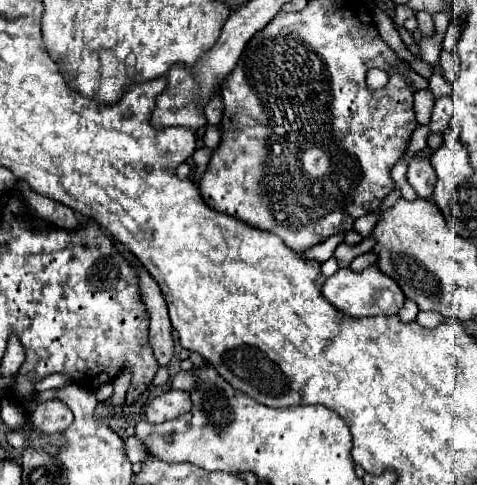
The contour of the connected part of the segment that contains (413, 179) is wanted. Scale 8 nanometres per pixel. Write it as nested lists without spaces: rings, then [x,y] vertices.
[[[415,156],[409,162],[407,180],[415,188],[415,192],[417,192],[419,198],[423,198],[423,200],[431,200],[433,198],[433,188],[435,188],[437,176],[435,176],[435,170],[431,168],[431,164],[429,164],[427,158],[423,160],[423,158]]]

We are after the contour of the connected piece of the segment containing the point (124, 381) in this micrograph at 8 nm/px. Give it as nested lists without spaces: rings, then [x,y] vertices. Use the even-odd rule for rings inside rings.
[[[125,368],[113,382],[113,396],[109,400],[105,400],[103,404],[105,406],[121,406],[125,402],[125,392],[129,388],[129,382],[131,382],[131,372]]]

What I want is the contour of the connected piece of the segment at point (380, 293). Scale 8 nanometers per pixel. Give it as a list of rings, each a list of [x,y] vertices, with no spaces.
[[[377,264],[365,268],[363,272],[353,272],[351,268],[337,270],[331,278],[325,280],[321,294],[343,314],[349,314],[353,318],[365,318],[365,316],[395,316],[403,308],[405,296],[403,290],[395,284],[395,280],[387,278]]]

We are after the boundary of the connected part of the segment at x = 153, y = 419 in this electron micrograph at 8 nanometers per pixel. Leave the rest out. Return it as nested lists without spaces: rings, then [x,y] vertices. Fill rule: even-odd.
[[[169,390],[155,400],[151,400],[145,408],[145,416],[151,424],[161,424],[167,420],[175,420],[191,410],[189,392],[183,390]]]

